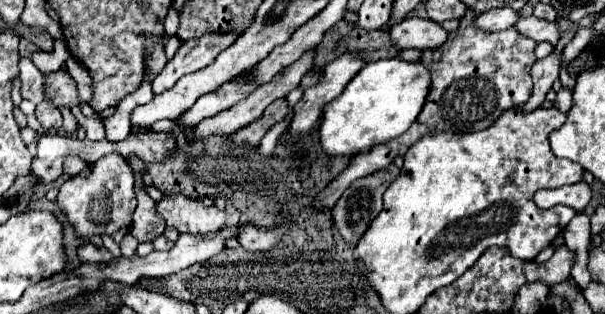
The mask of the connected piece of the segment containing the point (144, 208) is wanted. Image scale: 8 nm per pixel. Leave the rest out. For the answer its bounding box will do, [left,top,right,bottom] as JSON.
[127,155,165,241]

